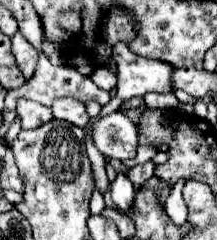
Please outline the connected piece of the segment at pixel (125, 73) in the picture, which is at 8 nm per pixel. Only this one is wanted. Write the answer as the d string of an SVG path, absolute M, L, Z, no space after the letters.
M117 42L113 46L113 62L119 76L117 96L101 108L97 120L101 116L113 114L115 110L119 110L123 100L129 100L133 96L145 96L149 92L173 92L171 88L173 66L159 60L141 58L133 54L125 42Z

